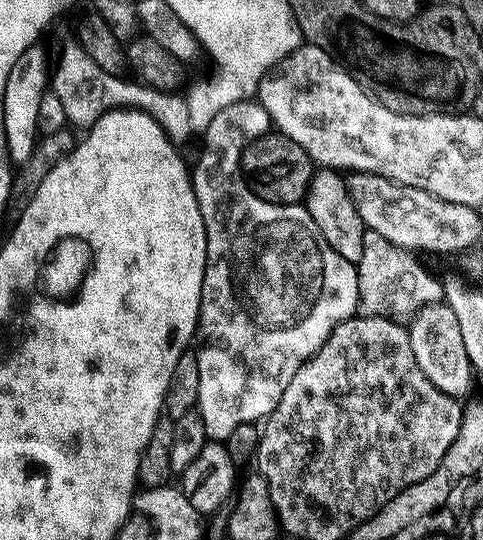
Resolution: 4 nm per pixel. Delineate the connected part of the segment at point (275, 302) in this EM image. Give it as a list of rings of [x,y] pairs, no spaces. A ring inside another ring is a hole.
[[[250,99],[223,107],[211,119],[203,134],[201,158],[191,169],[195,199],[203,215],[207,231],[207,263],[201,288],[201,310],[197,316],[201,349],[196,350],[199,363],[199,395],[195,406],[205,424],[205,436],[224,439],[240,425],[252,425],[272,413],[283,399],[287,383],[329,338],[340,321],[357,313],[359,279],[354,262],[343,259],[323,239],[315,219],[304,204],[276,205],[254,195],[246,185],[239,168],[247,136],[241,129],[258,125],[258,130],[270,128],[267,111],[260,101]]]

